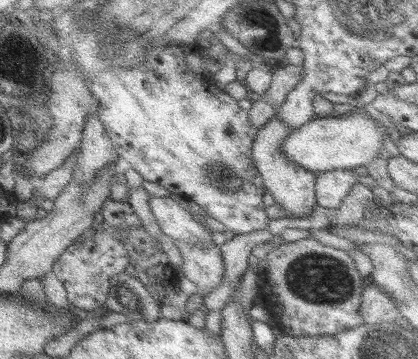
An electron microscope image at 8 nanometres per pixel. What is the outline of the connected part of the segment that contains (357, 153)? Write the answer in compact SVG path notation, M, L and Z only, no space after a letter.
M353 109L343 115L332 115L325 118L315 117L293 129L281 144L281 153L285 159L301 167L313 175L329 170L351 170L356 167L366 167L371 160L379 157L382 149L381 132L386 128L361 110Z

